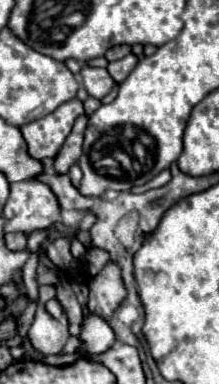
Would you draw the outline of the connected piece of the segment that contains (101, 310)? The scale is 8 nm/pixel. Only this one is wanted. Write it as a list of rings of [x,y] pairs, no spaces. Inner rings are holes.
[[[108,261],[102,271],[88,281],[88,311],[102,319],[110,319],[124,303],[126,293],[118,263]]]

